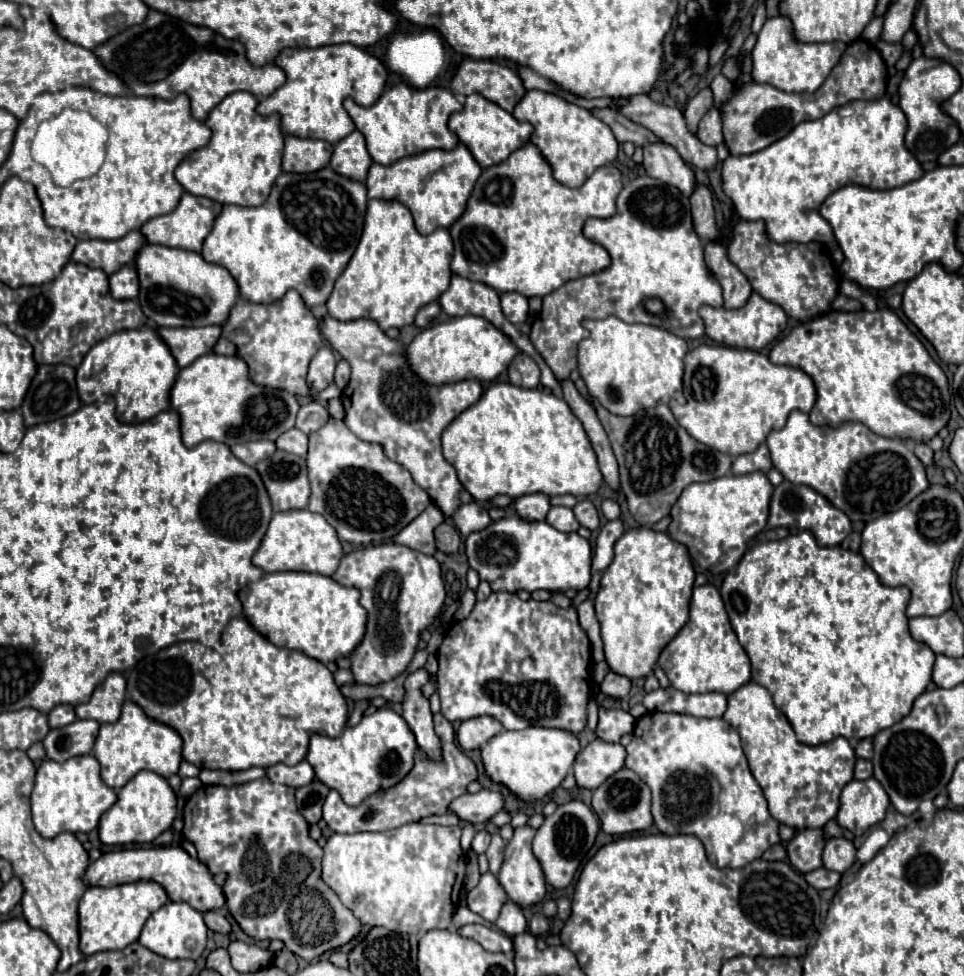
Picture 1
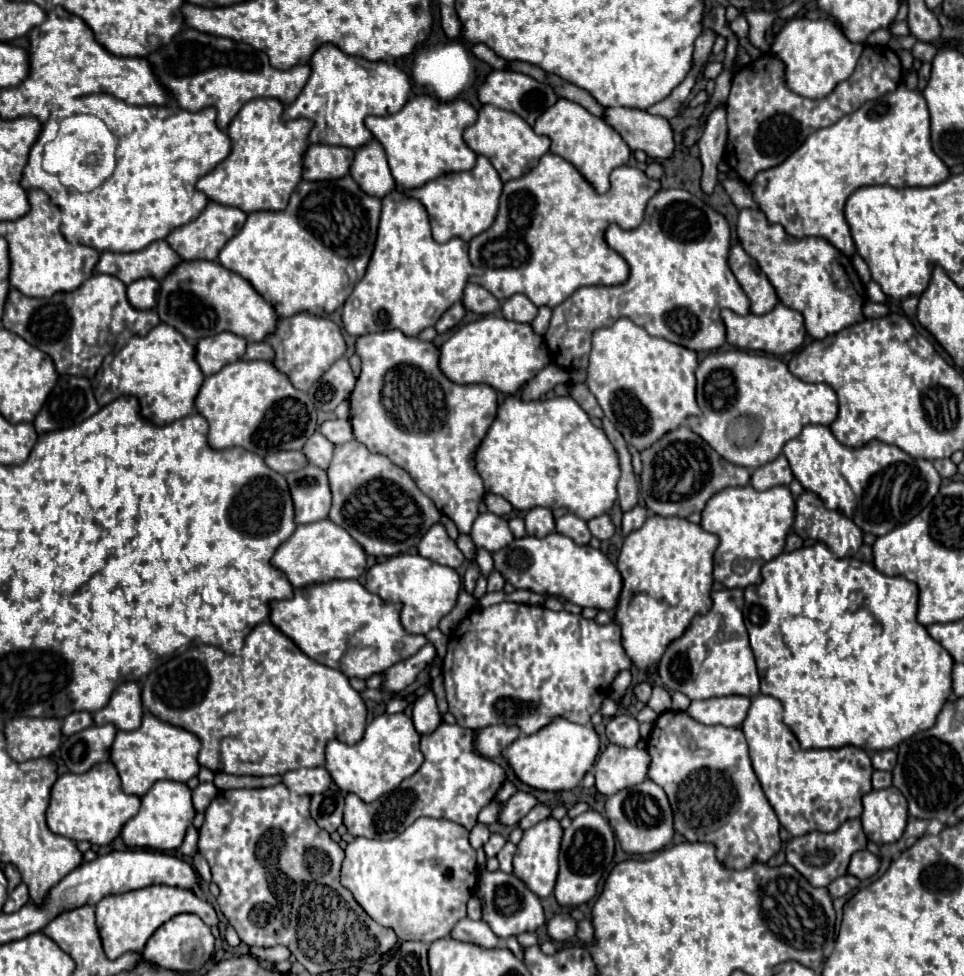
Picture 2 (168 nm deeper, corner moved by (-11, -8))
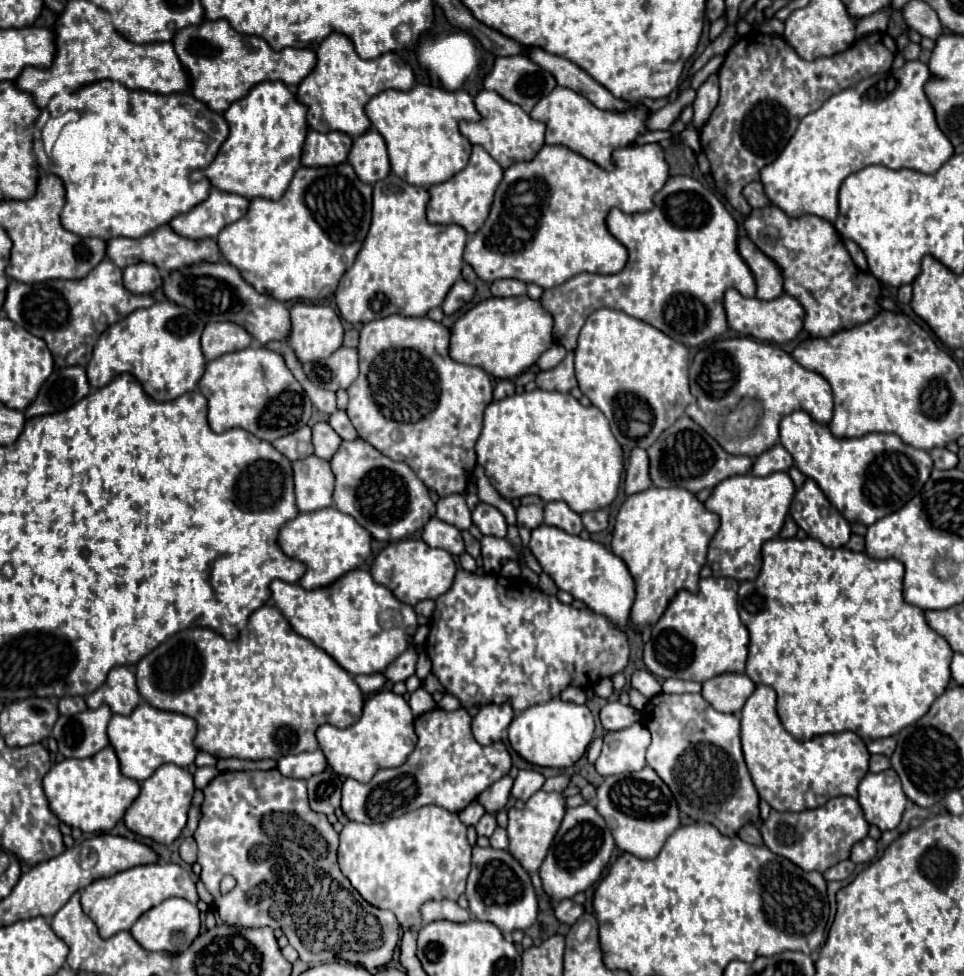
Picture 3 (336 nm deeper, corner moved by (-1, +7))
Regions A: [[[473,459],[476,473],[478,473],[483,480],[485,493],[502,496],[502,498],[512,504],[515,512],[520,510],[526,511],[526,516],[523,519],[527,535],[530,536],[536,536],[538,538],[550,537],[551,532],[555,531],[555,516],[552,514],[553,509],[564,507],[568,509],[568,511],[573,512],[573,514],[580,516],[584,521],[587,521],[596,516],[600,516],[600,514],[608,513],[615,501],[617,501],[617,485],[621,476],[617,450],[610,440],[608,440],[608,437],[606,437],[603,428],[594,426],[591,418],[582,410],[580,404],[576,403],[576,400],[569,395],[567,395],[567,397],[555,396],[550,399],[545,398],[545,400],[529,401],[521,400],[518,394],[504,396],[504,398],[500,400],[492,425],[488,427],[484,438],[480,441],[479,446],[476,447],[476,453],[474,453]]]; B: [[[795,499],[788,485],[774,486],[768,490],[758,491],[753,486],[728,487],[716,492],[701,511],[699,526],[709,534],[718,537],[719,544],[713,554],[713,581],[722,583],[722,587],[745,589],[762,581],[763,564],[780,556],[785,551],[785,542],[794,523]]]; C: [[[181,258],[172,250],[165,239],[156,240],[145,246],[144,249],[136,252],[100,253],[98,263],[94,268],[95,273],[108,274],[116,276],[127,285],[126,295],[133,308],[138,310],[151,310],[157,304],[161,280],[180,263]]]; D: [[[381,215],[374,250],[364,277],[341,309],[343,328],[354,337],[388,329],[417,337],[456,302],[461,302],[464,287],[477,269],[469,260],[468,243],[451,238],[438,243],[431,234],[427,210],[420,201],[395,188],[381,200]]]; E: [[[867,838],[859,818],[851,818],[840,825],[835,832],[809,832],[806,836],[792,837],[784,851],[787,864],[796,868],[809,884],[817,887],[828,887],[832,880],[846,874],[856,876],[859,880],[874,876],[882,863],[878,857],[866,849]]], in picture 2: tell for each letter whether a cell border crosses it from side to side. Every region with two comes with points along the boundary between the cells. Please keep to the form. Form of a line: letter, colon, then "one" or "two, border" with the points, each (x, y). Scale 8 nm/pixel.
A: two, border (552, 509), (538, 505), (526, 512)
B: one
C: two, border (160, 281), (155, 277), (147, 276), (131, 281), (127, 285)
D: one
E: two, border (865, 849), (857, 850), (850, 857), (846, 869), (847, 873)

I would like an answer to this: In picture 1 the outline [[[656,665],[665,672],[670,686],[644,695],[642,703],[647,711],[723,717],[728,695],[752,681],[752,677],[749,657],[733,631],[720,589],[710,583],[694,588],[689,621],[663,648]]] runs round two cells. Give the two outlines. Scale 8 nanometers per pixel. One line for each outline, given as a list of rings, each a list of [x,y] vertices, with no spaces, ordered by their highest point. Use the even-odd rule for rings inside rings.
[[[710,583],[694,588],[689,621],[663,648],[656,665],[665,672],[670,686],[686,693],[729,695],[752,681],[749,657],[733,631],[720,589]]]
[[[668,686],[665,689],[660,687],[644,696],[642,703],[649,712],[690,714],[691,716],[710,719],[722,718],[725,711],[727,711],[728,705],[728,695],[726,694],[720,694],[718,692],[686,693],[673,688],[673,686]]]

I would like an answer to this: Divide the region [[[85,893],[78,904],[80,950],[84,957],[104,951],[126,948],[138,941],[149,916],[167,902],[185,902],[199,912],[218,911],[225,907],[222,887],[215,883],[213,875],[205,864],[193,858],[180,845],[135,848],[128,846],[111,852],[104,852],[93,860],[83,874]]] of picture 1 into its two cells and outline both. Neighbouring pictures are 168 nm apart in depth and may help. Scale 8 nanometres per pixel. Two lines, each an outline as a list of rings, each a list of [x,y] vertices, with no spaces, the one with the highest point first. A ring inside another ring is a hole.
[[[180,845],[135,848],[128,846],[104,852],[93,860],[83,874],[85,887],[110,887],[138,881],[153,881],[167,891],[170,901],[185,902],[199,912],[218,911],[225,907],[222,887],[215,883],[205,864],[193,858]]]
[[[138,881],[110,887],[86,887],[78,904],[80,950],[84,957],[126,948],[138,941],[149,916],[170,902],[167,891],[153,881]]]

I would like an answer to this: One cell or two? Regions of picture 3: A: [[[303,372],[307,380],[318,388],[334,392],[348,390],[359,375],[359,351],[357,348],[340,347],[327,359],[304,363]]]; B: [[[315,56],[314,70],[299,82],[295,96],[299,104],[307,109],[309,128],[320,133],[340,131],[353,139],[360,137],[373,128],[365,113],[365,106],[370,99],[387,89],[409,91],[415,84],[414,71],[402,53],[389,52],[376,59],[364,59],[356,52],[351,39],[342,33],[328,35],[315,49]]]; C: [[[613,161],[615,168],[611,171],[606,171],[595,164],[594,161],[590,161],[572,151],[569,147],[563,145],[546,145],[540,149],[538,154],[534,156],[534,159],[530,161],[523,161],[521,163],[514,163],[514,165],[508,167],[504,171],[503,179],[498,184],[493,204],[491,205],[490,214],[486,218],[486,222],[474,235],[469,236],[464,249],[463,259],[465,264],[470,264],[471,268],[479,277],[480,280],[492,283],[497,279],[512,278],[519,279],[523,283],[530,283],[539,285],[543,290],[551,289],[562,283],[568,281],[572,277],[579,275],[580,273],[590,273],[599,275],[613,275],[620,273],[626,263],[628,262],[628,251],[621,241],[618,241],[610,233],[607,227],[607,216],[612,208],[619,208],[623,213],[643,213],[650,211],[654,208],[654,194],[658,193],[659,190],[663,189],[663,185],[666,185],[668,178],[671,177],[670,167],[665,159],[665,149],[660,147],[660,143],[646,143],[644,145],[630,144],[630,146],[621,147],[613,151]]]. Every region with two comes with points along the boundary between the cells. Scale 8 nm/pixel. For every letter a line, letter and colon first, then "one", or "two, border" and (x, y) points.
A: one
B: one
C: one

